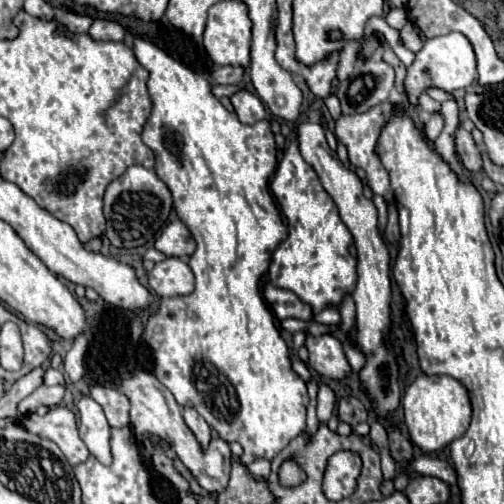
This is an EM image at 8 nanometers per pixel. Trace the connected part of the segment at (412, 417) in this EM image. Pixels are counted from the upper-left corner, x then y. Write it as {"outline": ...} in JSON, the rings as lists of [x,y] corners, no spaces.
{"outline":[[[418,376],[404,391],[404,423],[410,432],[410,440],[424,452],[436,452],[448,446],[454,438],[460,438],[472,418],[470,394],[466,394],[466,386],[450,376]]]}

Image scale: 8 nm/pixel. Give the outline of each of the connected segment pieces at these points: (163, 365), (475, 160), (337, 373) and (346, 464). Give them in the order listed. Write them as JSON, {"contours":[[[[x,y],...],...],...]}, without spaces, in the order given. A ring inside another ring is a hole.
{"contours":[[[[136,40],[134,42],[134,54],[138,58],[138,62],[150,72],[148,78],[148,92],[150,98],[154,102],[152,108],[152,116],[146,122],[142,140],[144,144],[154,152],[156,156],[156,174],[158,178],[168,186],[168,190],[172,192],[172,200],[174,200],[174,210],[178,214],[178,218],[188,226],[194,242],[196,242],[196,250],[190,256],[188,265],[190,266],[195,277],[195,288],[192,294],[188,296],[174,296],[174,298],[160,298],[158,308],[148,316],[146,328],[144,328],[144,342],[152,348],[152,358],[154,358],[154,374],[156,378],[174,394],[176,402],[184,408],[194,408],[198,410],[198,414],[202,414],[202,418],[208,422],[210,428],[220,432],[220,438],[226,442],[238,442],[244,448],[244,454],[240,457],[242,463],[248,465],[258,458],[266,458],[272,460],[292,438],[296,438],[300,432],[306,430],[306,406],[308,406],[308,390],[304,380],[292,372],[290,368],[290,358],[288,358],[288,346],[282,340],[276,324],[274,324],[274,316],[272,312],[266,308],[266,302],[262,298],[262,290],[260,290],[260,282],[262,276],[266,276],[266,270],[270,268],[270,248],[276,248],[284,238],[286,238],[286,226],[282,222],[282,216],[274,204],[274,198],[270,194],[270,176],[276,170],[276,146],[274,146],[274,134],[270,128],[268,120],[256,122],[252,126],[242,124],[238,120],[235,112],[230,112],[210,92],[210,84],[206,78],[194,74],[190,68],[186,68],[184,64],[180,64],[178,60],[172,60],[166,52],[162,52],[158,46],[144,42],[144,40]]],[[[462,126],[454,132],[454,144],[456,144],[456,154],[460,158],[460,162],[470,170],[470,172],[480,172],[482,160],[478,154],[478,148],[472,140],[472,134],[466,132]]],[[[330,334],[324,336],[306,336],[306,344],[310,360],[308,366],[326,378],[346,378],[352,370],[344,356],[342,342]]],[[[340,450],[338,454],[332,454],[322,480],[322,490],[326,498],[338,502],[354,494],[354,482],[358,482],[360,470],[362,458],[358,458],[358,454],[350,454],[350,450]]]]}

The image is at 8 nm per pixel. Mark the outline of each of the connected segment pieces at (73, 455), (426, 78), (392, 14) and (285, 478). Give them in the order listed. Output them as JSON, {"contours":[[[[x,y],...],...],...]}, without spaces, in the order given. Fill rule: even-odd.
{"contours":[[[[64,404],[50,406],[44,416],[26,414],[26,416],[22,416],[20,426],[26,432],[38,434],[40,438],[46,438],[46,440],[58,444],[58,448],[66,454],[66,458],[72,466],[86,462],[86,458],[90,456],[86,444],[82,442],[80,434],[78,434],[76,414],[72,408],[68,408]]],[[[450,32],[446,36],[438,36],[432,40],[426,40],[424,48],[416,54],[416,62],[408,68],[406,76],[406,88],[408,88],[408,104],[406,108],[414,106],[416,96],[426,88],[426,86],[436,86],[440,90],[452,92],[456,88],[466,88],[478,78],[476,74],[476,56],[474,50],[464,34]]],[[[394,8],[389,11],[386,16],[387,23],[400,31],[409,21],[407,17],[407,13],[403,8]]],[[[292,456],[288,460],[288,466],[294,466],[294,468],[282,468],[278,470],[278,480],[282,486],[298,486],[298,482],[302,482],[302,466],[298,466],[298,460],[294,460]]]]}

